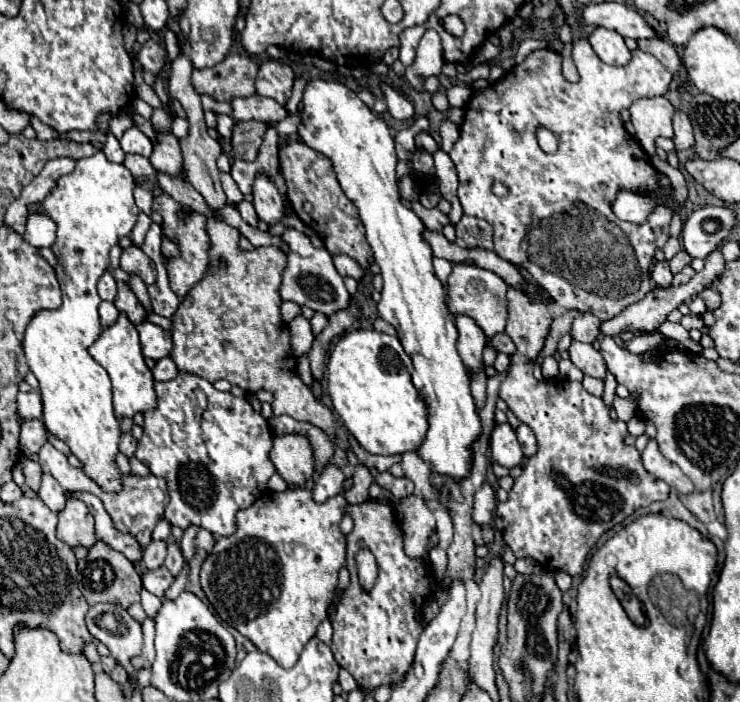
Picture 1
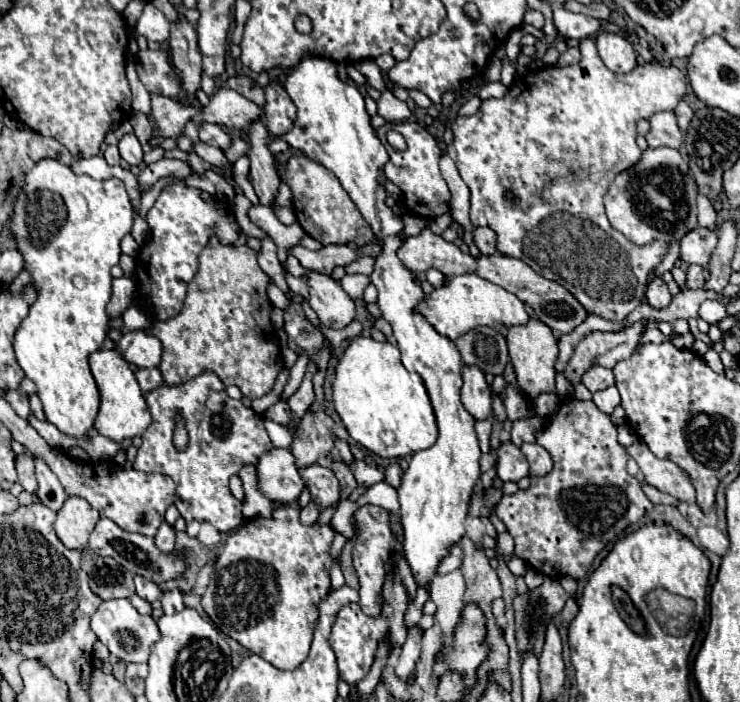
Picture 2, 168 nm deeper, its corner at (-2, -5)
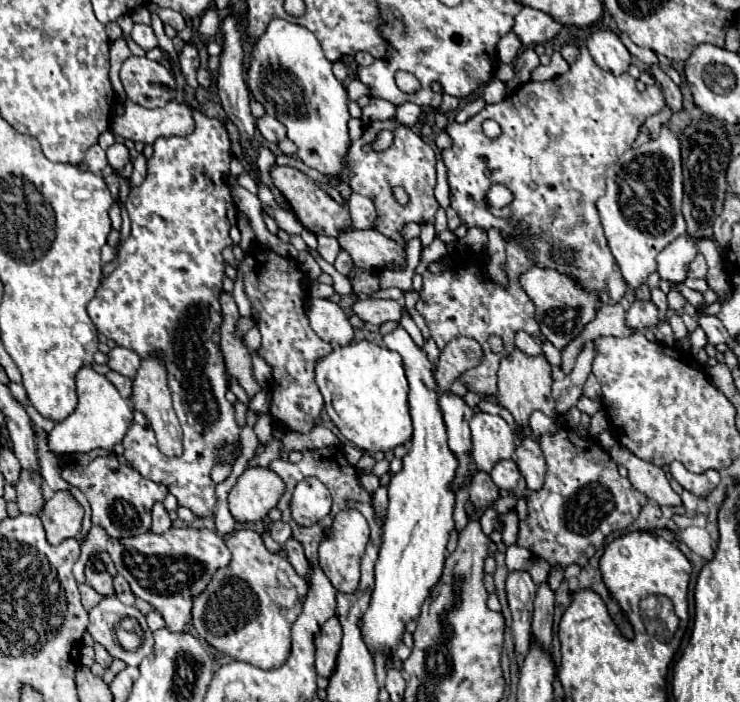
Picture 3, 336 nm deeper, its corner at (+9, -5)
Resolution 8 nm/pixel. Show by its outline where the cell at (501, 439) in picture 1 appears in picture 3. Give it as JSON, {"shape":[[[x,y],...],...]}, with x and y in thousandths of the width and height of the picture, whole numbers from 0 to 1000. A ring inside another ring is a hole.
{"shape":[[[681,654],[668,662],[668,668],[662,671],[662,679],[676,697],[692,699],[703,685],[703,671],[692,654]]]}

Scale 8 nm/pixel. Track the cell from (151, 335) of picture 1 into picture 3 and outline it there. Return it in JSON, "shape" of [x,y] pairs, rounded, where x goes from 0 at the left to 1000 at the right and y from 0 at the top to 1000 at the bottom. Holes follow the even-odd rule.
{"shape":[[[157,491],[146,503],[146,520],[149,520],[151,528],[159,528],[159,531],[165,531],[170,537],[181,537],[186,523],[189,523],[189,509],[186,509],[184,500]]]}

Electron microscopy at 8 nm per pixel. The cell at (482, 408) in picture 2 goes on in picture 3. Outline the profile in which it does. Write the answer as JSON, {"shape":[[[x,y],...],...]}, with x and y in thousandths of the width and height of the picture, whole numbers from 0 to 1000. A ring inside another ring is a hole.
{"shape":[[[600,557],[600,563],[595,563],[595,580],[605,611],[605,634],[622,654],[619,677],[614,682],[614,697],[619,697],[622,691],[630,688],[630,677],[641,671],[641,660],[635,654],[638,628],[635,628],[635,608],[632,608],[632,600],[638,597],[641,585],[632,580],[627,566],[614,563],[608,557]]]}

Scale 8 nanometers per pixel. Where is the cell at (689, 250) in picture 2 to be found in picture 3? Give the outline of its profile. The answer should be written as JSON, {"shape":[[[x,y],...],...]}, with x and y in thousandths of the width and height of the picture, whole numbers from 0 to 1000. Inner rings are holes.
{"shape":[[[922,335],[914,343],[908,343],[889,366],[889,389],[895,397],[903,397],[908,403],[924,403],[930,377],[941,366],[941,346],[935,338]]]}

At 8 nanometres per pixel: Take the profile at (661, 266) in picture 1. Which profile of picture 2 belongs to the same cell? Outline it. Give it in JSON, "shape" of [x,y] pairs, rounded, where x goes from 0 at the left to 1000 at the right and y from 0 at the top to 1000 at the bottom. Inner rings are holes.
{"shape":[[[882,397],[874,409],[874,417],[872,417],[872,426],[874,432],[882,437],[882,440],[899,440],[904,432],[907,432],[907,417],[899,406],[896,397]]]}

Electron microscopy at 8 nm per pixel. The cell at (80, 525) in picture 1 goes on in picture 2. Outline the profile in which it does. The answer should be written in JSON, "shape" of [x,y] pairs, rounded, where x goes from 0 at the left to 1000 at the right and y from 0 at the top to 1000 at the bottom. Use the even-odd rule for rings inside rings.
{"shape":[[[91,708],[77,728],[74,756],[82,774],[93,782],[115,782],[118,768],[134,742],[134,728],[118,719],[109,708]]]}

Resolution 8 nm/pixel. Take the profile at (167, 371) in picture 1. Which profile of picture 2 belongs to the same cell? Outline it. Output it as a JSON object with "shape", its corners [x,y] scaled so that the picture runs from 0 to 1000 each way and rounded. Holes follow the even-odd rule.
{"shape":[[[209,523],[207,526],[185,526],[182,537],[185,537],[185,546],[188,546],[188,551],[191,551],[193,560],[201,560],[204,554],[212,554],[220,546],[218,531]]]}

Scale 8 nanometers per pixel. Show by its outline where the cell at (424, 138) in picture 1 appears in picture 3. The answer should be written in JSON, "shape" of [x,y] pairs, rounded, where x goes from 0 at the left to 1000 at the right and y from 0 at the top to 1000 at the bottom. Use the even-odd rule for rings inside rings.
{"shape":[[[532,170],[524,172],[508,172],[495,178],[492,192],[484,201],[476,201],[473,215],[470,215],[470,235],[478,246],[478,252],[473,252],[470,264],[476,266],[478,275],[500,281],[511,298],[511,312],[508,312],[508,329],[514,329],[516,335],[538,343],[541,349],[549,349],[543,343],[543,338],[538,335],[538,329],[543,326],[543,321],[559,315],[559,318],[586,318],[586,306],[592,301],[592,286],[586,281],[586,264],[589,264],[589,241],[586,241],[586,215],[581,212],[581,207],[576,207],[568,192],[562,192],[554,181],[535,175]],[[514,184],[527,184],[532,189],[532,204],[527,212],[511,218],[511,215],[492,215],[489,209],[497,207],[503,201],[503,189],[514,187]],[[532,266],[546,266],[549,278],[551,278],[551,289],[541,292],[532,281]]]}

